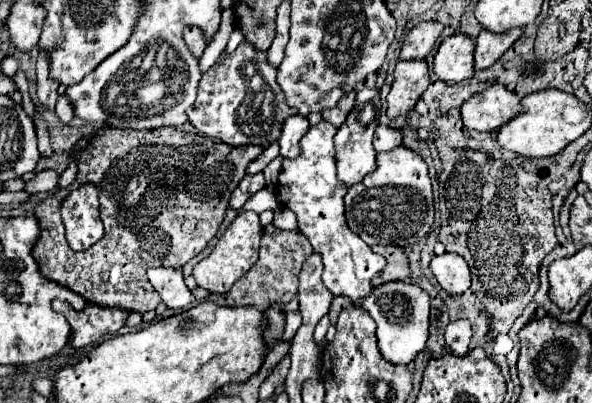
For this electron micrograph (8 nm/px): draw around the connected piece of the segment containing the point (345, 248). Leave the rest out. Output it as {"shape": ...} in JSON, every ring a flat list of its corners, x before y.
{"shape":[[322,120,312,126,300,140,302,152,296,158,284,158,278,174,278,194,286,208,296,214,298,230,310,240,316,254,322,256,324,272,322,282,334,296,346,296,354,306,362,306,360,300,372,292,372,276,378,274,386,260,374,254,346,224,344,196,348,188,336,176,334,164,334,134,336,126]]}

